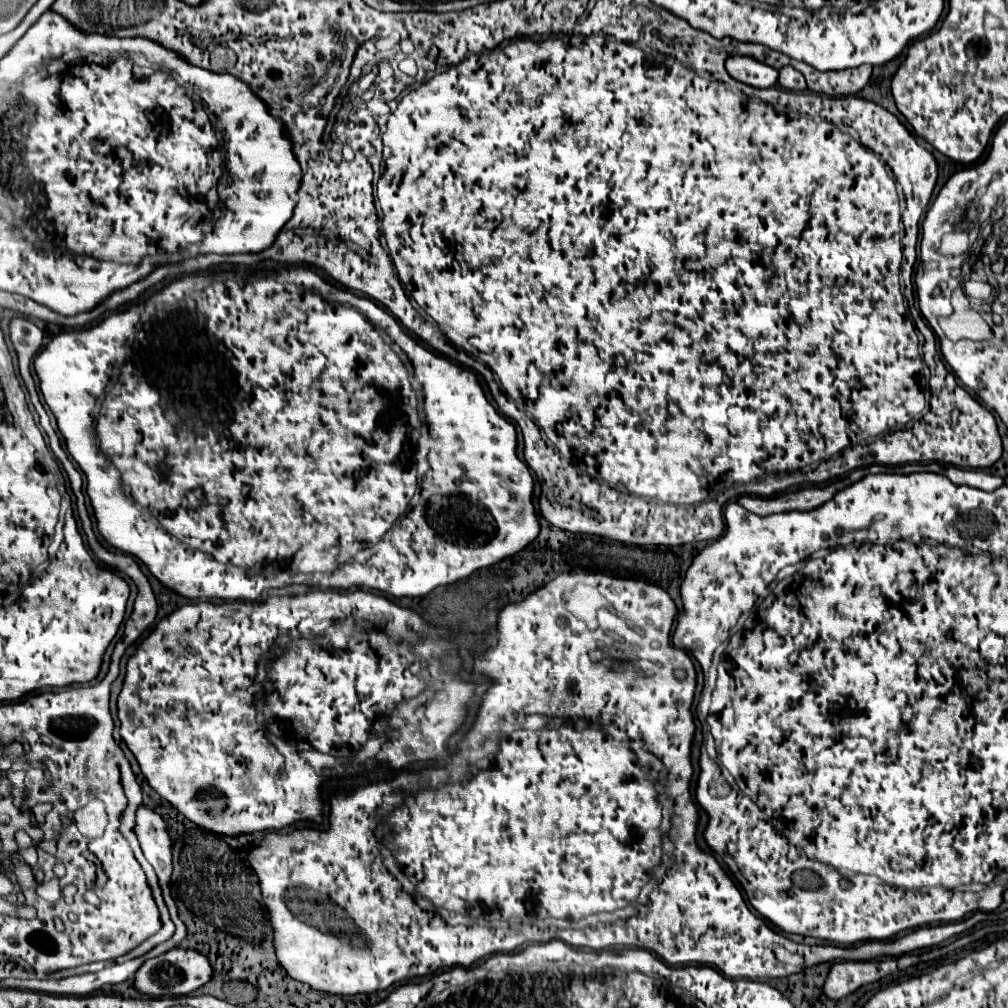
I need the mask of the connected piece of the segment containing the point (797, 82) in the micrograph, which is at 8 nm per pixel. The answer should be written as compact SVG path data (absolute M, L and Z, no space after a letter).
M783 66L779 70L779 84L787 90L795 90L795 92L801 92L807 88L805 84L805 78L801 72L797 72L793 66Z

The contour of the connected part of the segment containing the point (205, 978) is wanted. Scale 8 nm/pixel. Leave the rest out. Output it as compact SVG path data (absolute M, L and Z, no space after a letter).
M173 948L157 958L147 960L141 970L135 976L135 988L147 996L159 998L159 996L185 996L207 984L213 976L213 966L207 956L203 956L197 950L183 950Z

